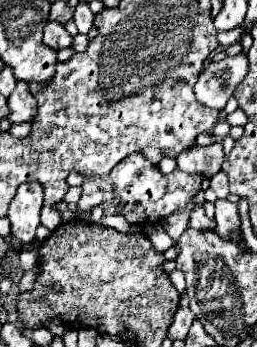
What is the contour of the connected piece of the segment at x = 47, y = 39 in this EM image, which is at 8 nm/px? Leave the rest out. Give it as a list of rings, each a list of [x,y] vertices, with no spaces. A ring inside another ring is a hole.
[[[46,24],[44,28],[44,44],[52,50],[62,50],[72,46],[72,36],[66,32],[62,24]]]

